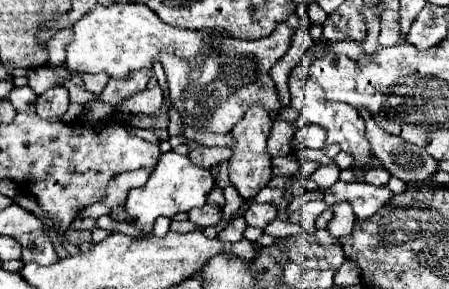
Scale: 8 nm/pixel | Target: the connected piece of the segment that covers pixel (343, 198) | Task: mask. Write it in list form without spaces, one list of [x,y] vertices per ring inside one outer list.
[[[338,180],[332,188],[324,192],[324,202],[328,208],[334,208],[336,204],[350,204],[356,220],[370,218],[378,212],[378,208],[390,198],[392,194],[384,186],[370,186],[366,182],[342,182]]]

